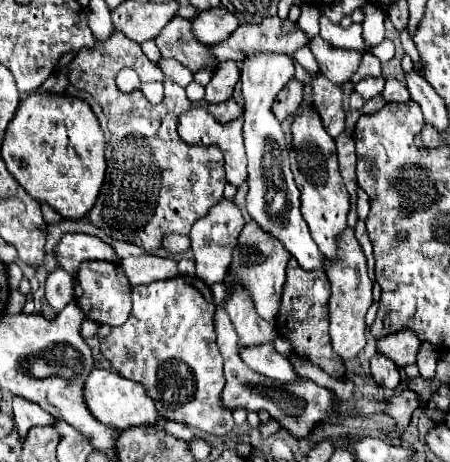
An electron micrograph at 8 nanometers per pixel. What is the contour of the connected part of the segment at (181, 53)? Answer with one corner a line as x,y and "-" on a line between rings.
174,17
158,33
156,45
162,53
162,57
172,57
172,59
180,61
192,73
196,73
204,67
210,67
210,65
214,69
218,69
216,57
212,55
212,51
208,51
210,47
196,39
194,29
192,29
192,19

